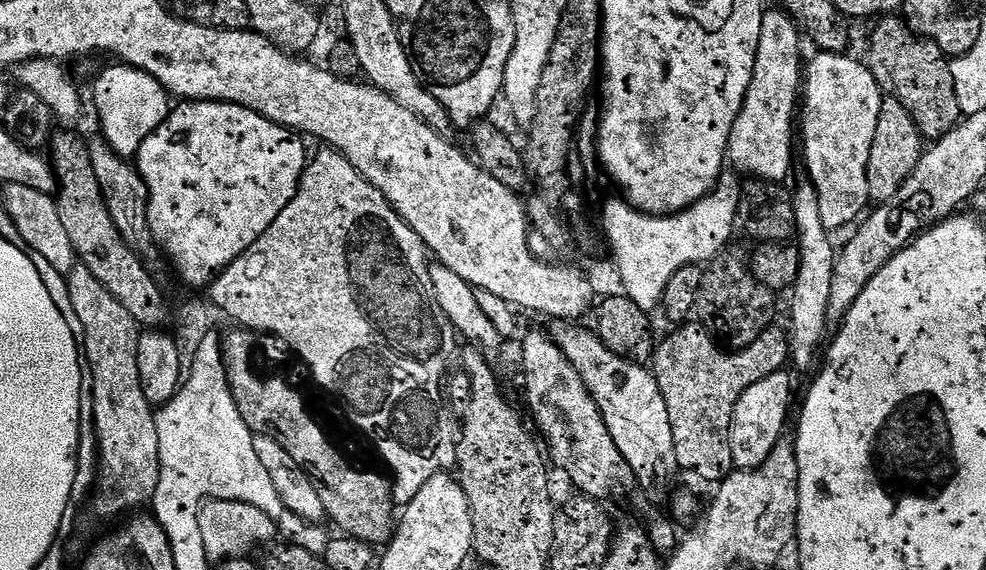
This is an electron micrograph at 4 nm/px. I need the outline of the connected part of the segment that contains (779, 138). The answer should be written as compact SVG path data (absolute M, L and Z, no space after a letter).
M765 11L762 18L762 38L758 38L754 78L750 78L750 90L746 90L744 105L734 122L734 130L730 130L730 142L728 143L728 160L737 173L745 172L745 177L770 184L787 181L787 176L792 172L792 119L795 116L797 119L798 101L802 96L802 60L800 64L802 32L797 22L787 12L775 11Z

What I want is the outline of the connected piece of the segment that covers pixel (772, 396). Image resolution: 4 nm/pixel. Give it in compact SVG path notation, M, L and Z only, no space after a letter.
M781 370L762 378L762 382L754 382L738 398L736 413L732 419L732 437L730 446L732 447L732 463L737 469L747 470L762 466L774 450L774 446L780 441L780 437L785 435L788 424L788 407L792 404L792 380L787 376L787 371Z

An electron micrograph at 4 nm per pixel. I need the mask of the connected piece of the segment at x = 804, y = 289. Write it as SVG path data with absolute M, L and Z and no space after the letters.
M803 182L792 192L796 236L800 249L800 266L796 284L790 289L792 296L792 328L790 327L790 360L800 368L808 368L824 335L830 331L828 311L834 282L834 266L838 259L837 245L832 245L830 229L822 226L822 213L818 210L818 190L812 183Z

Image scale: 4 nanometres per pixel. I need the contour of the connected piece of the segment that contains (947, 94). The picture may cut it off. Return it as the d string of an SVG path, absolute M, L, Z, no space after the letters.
M889 14L877 19L875 24L876 29L870 32L870 39L866 45L868 69L874 74L881 90L889 97L902 102L902 106L906 106L906 110L910 110L910 118L914 118L921 137L925 141L941 140L950 130L954 130L962 119L962 113L958 106L958 94L954 90L954 74L944 52L938 50L938 46L934 46L934 42L916 35L899 15Z

